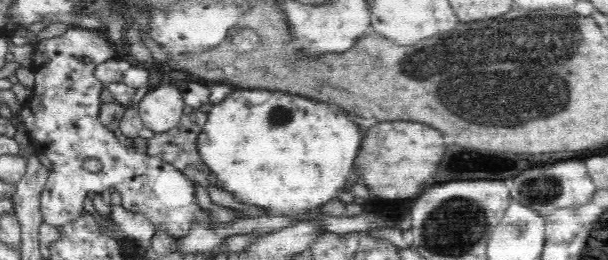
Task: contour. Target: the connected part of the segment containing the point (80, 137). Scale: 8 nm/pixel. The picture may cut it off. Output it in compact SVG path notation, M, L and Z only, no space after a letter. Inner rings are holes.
M72 28L58 38L38 41L33 47L33 63L30 70L34 71L35 83L31 88L30 100L26 99L22 104L26 109L22 109L20 113L29 134L30 146L36 153L46 155L51 162L44 190L40 193L43 219L54 226L65 225L85 211L82 203L88 192L102 193L106 189L116 188L122 195L122 207L130 212L146 215L156 227L156 231L164 229L169 234L182 238L188 234L191 222L196 219L208 225L220 225L208 217L196 203L193 182L182 171L158 156L150 156L147 152L139 154L132 146L125 147L118 141L113 131L100 122L98 116L100 106L103 104L100 94L106 84L96 78L94 68L101 62L112 59L114 56L112 46L111 42L104 40L104 36L98 30ZM85 158L100 158L104 168L98 174L86 172L82 168Z

